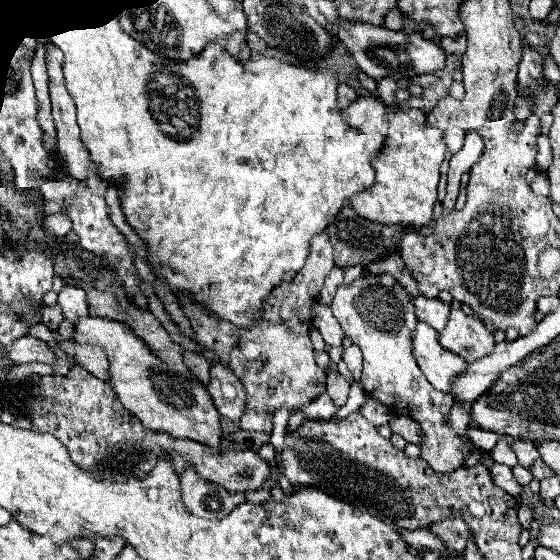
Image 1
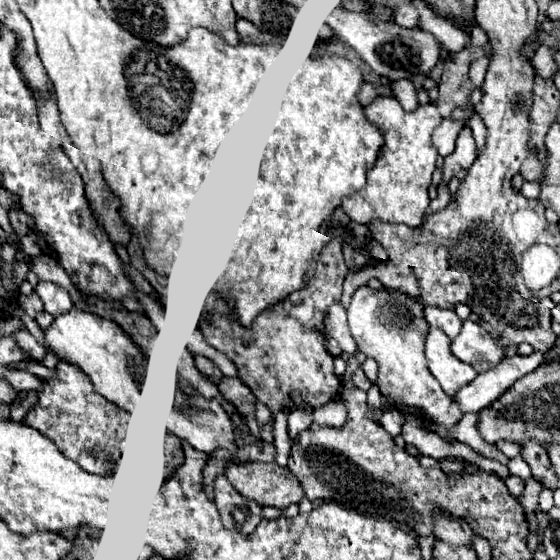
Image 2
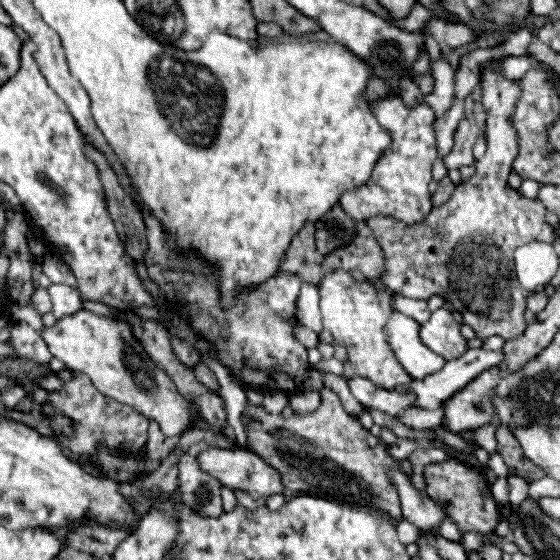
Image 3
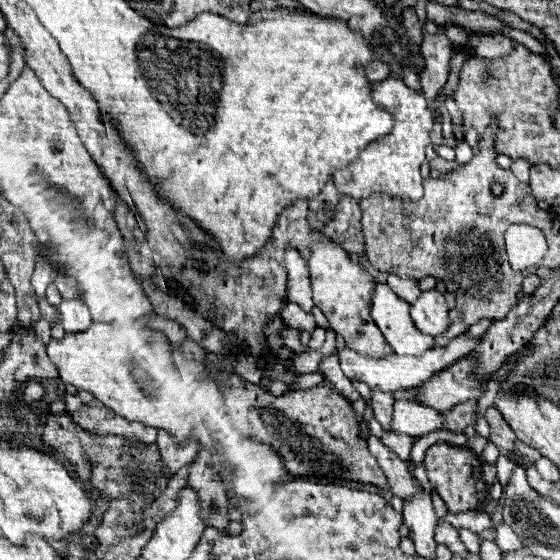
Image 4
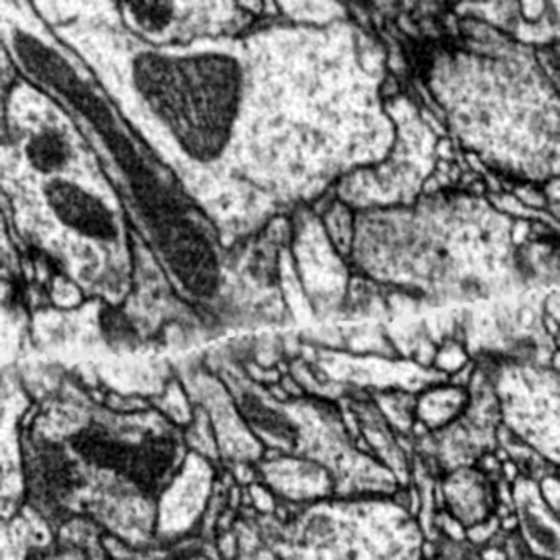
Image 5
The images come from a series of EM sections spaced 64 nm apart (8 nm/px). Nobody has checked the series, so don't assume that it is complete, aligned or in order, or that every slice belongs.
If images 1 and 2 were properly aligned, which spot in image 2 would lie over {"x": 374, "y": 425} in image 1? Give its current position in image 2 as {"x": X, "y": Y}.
{"x": 388, "y": 436}

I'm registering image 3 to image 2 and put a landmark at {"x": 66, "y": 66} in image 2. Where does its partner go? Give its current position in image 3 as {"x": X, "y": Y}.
{"x": 96, "y": 77}

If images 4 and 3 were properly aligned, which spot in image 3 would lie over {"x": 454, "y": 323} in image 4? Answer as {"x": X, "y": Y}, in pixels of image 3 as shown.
{"x": 462, "y": 342}

